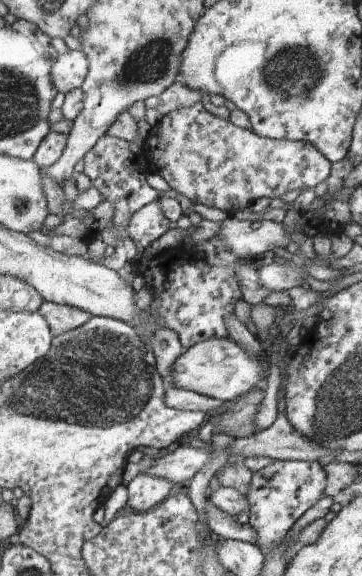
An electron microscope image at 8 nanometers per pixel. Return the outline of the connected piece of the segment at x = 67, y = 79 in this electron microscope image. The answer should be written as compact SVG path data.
M68 50L56 59L54 76L56 88L66 94L81 88L90 68L88 54L82 50Z

